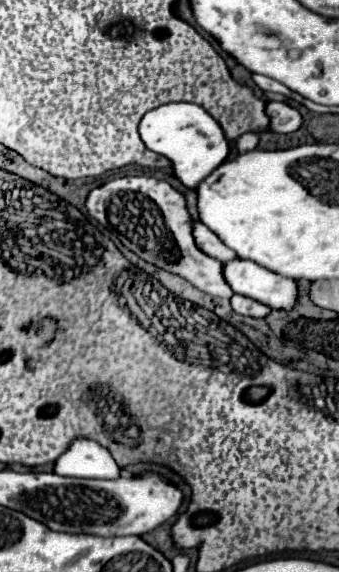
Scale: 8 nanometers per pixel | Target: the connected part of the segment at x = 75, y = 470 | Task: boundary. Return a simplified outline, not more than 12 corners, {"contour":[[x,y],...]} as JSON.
{"contour":[[75,441],[55,461],[55,473],[117,479],[121,469],[105,447]]}

